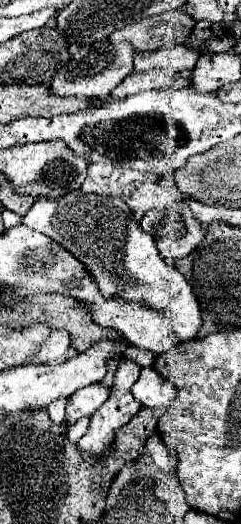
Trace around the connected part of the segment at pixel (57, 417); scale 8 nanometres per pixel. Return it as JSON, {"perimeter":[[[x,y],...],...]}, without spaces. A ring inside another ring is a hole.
{"perimeter":[[[58,398],[58,400],[52,400],[50,402],[50,406],[48,406],[48,414],[50,414],[50,418],[52,418],[52,422],[64,422],[64,408],[66,408],[66,404],[68,404],[68,398]]]}

